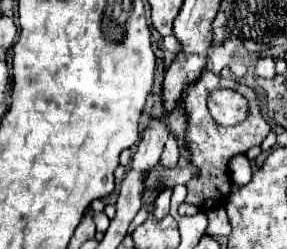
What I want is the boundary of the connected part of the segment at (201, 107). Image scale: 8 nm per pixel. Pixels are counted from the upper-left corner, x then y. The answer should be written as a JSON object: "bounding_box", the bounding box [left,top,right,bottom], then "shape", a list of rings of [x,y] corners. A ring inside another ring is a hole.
{"bounding_box":[183,72,269,210],"shape":[[[203,72],[199,82],[195,82],[185,98],[183,98],[183,104],[185,104],[185,114],[187,114],[187,132],[185,132],[185,146],[187,150],[191,152],[191,164],[199,170],[199,174],[185,184],[187,188],[187,198],[185,202],[201,208],[201,210],[211,210],[211,208],[219,208],[227,202],[229,194],[231,194],[231,178],[229,178],[229,158],[231,156],[237,156],[237,154],[247,154],[247,150],[255,144],[261,144],[265,140],[265,136],[269,134],[269,122],[261,116],[259,112],[259,98],[257,94],[235,82],[235,80],[225,80],[221,76],[215,76],[211,72]],[[217,88],[229,88],[229,90],[235,90],[239,92],[241,96],[247,98],[247,104],[249,104],[249,114],[247,118],[239,124],[239,126],[229,126],[229,128],[223,128],[223,126],[217,126],[213,122],[213,118],[209,116],[209,110],[207,110],[207,94],[211,90],[217,90]]]}

